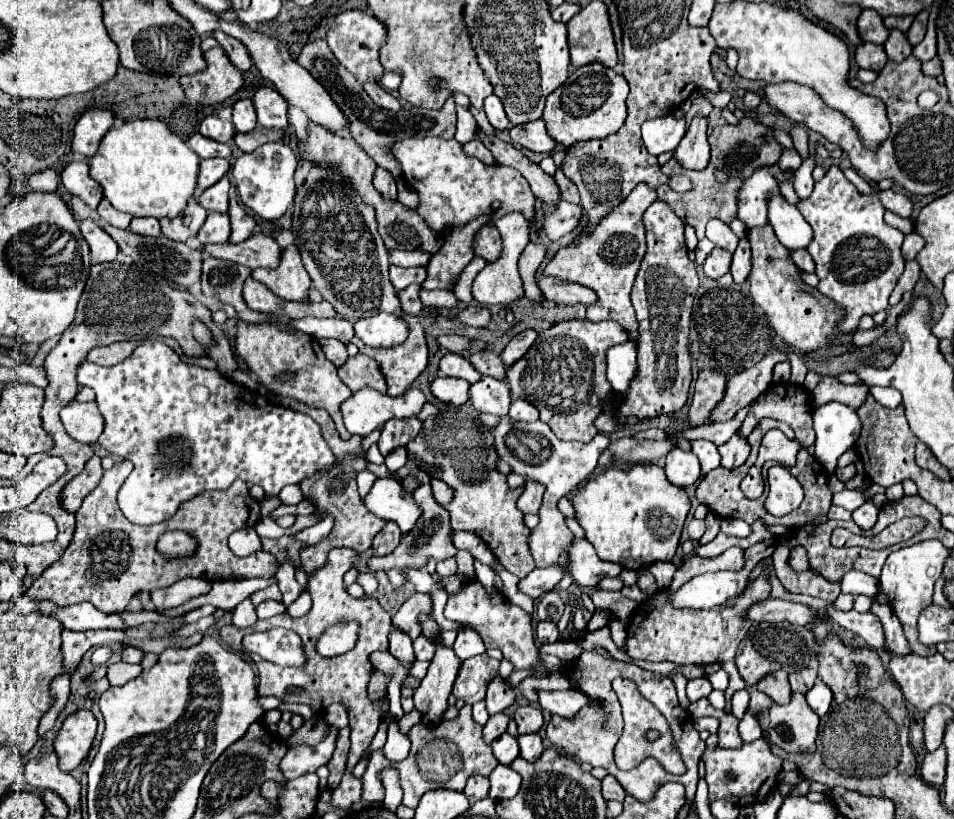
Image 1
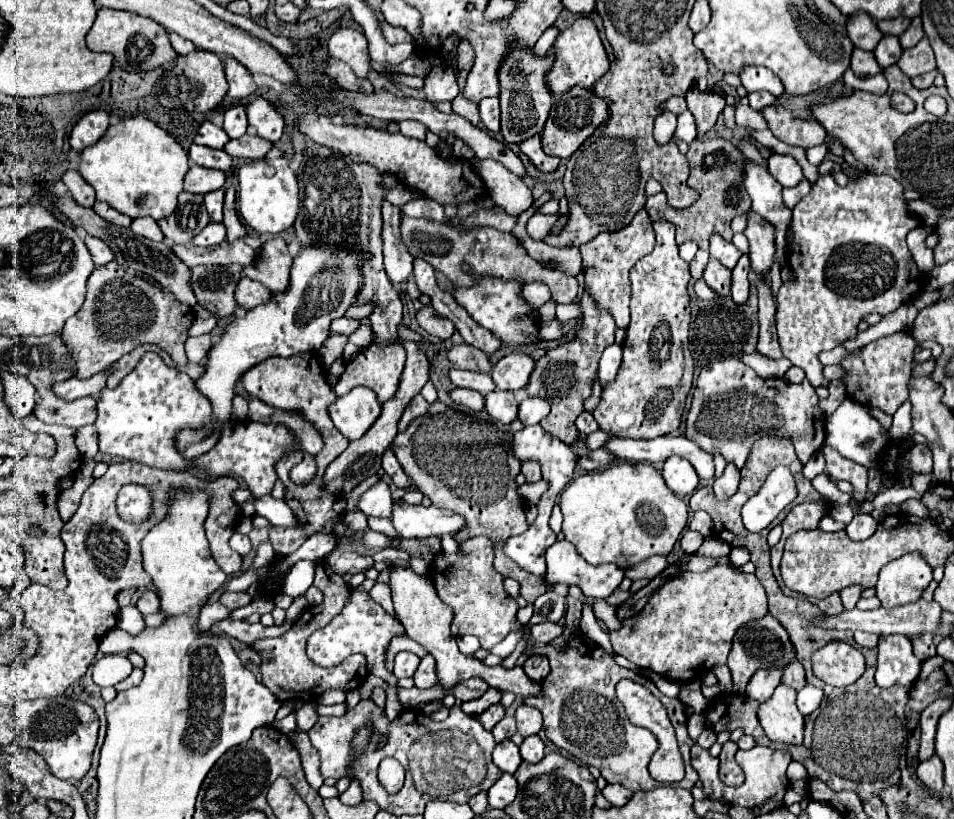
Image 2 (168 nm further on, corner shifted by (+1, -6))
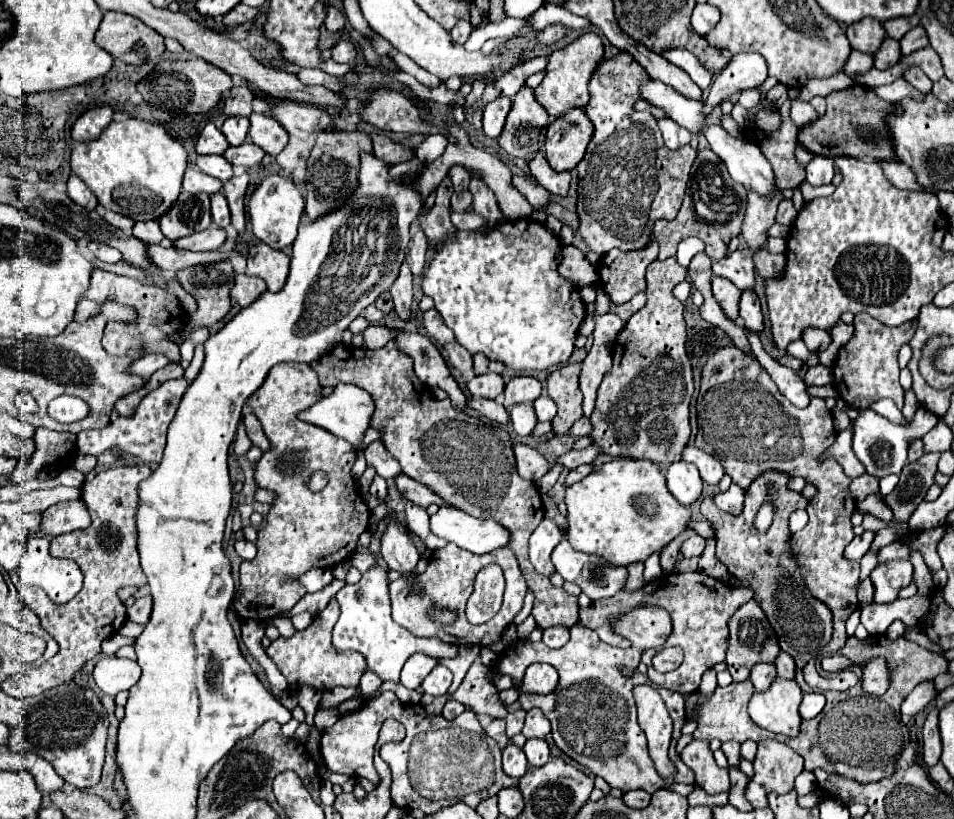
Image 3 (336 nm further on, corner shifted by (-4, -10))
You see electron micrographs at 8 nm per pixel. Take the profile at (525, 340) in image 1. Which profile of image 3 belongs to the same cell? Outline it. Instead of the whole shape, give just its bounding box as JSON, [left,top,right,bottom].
[505,376,543,408]

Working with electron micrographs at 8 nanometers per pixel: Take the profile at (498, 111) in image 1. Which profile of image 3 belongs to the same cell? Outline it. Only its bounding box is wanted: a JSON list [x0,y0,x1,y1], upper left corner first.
[483,96,511,138]

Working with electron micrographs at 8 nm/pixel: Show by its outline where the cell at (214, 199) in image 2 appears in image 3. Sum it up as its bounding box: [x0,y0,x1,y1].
[211,192,231,228]

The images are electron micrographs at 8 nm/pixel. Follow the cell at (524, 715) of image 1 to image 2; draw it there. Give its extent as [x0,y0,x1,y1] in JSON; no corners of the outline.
[516,706,542,738]

